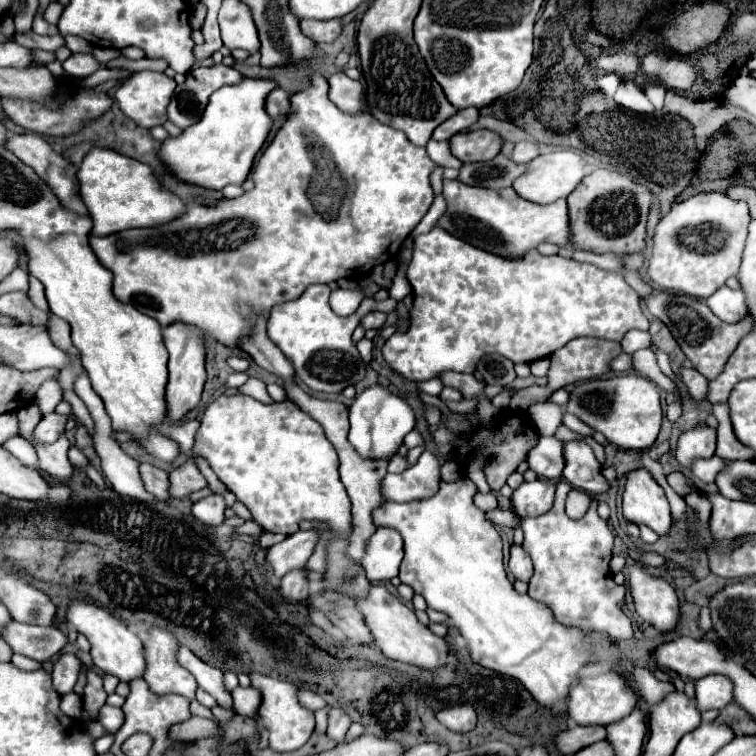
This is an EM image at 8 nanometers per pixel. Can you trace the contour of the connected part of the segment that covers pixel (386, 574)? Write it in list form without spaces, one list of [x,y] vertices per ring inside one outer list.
[[[380,527],[366,543],[366,553],[360,559],[364,573],[370,581],[386,581],[398,575],[404,557],[402,537],[388,527]]]

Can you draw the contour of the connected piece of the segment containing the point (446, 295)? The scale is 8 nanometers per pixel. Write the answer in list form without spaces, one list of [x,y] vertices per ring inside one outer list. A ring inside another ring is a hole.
[[[436,227],[432,229],[430,233],[426,235],[420,235],[414,239],[414,257],[410,261],[410,267],[408,267],[408,281],[412,285],[412,293],[414,293],[414,303],[412,303],[412,309],[410,309],[410,325],[408,329],[402,333],[402,331],[396,331],[382,347],[382,355],[386,359],[386,363],[402,373],[406,379],[410,381],[426,381],[426,379],[432,379],[432,377],[438,377],[438,373],[442,371],[458,371],[458,373],[472,373],[472,367],[478,365],[478,361],[484,357],[484,355],[490,355],[490,353],[500,353],[504,357],[508,357],[510,361],[514,363],[532,363],[536,359],[542,359],[542,357],[548,357],[552,355],[556,349],[560,349],[562,345],[566,345],[566,341],[574,339],[574,337],[598,337],[598,339],[610,339],[610,341],[620,341],[624,337],[626,331],[630,329],[648,329],[648,319],[644,317],[642,309],[640,309],[640,297],[638,293],[624,281],[622,273],[616,273],[616,271],[604,271],[596,265],[590,265],[590,263],[578,263],[574,259],[566,259],[566,257],[560,257],[560,255],[550,255],[550,257],[544,257],[540,255],[538,251],[530,251],[526,257],[522,259],[502,259],[502,257],[496,257],[492,253],[484,253],[482,249],[478,247],[472,247],[470,243],[466,241],[460,241],[458,237],[450,235],[448,231],[444,231],[442,227]]]

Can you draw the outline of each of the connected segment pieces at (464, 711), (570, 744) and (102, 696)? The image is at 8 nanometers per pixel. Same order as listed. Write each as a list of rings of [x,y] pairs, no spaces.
[[[452,705],[438,711],[438,721],[456,733],[466,733],[476,727],[476,711],[472,705]]]
[[[578,725],[578,727],[572,727],[568,731],[562,731],[558,737],[556,737],[556,745],[560,749],[560,753],[564,755],[574,755],[576,751],[584,749],[586,745],[592,745],[596,741],[602,741],[606,739],[606,727],[604,725]]]
[[[92,669],[88,671],[88,683],[86,683],[86,689],[84,689],[84,707],[90,711],[90,715],[94,719],[98,717],[98,711],[106,703],[106,697],[108,697],[106,691],[104,691],[102,679],[104,679],[102,673],[96,673]]]

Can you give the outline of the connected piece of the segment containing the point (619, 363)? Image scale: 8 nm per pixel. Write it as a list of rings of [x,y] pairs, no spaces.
[[[622,353],[622,355],[618,355],[616,359],[612,359],[612,363],[610,363],[610,371],[614,371],[614,373],[624,373],[624,371],[632,371],[632,357],[630,355],[626,355],[626,353]]]

